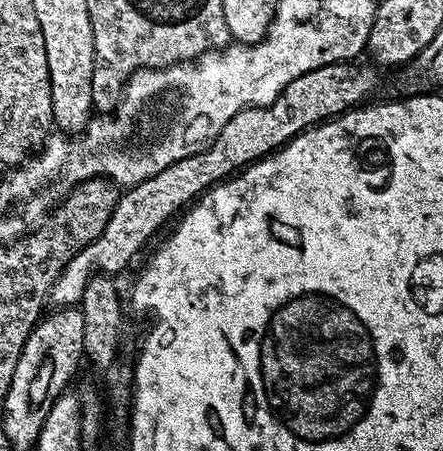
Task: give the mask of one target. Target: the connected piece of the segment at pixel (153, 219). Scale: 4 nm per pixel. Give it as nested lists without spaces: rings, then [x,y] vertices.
[[[347,61],[324,65],[320,69],[312,69],[312,73],[296,77],[296,81],[292,81],[279,93],[276,101],[263,107],[243,107],[200,153],[192,153],[192,157],[184,157],[184,161],[168,165],[168,169],[156,173],[156,177],[148,177],[144,182],[123,190],[104,233],[100,233],[96,241],[76,253],[76,257],[72,257],[72,261],[68,261],[68,265],[64,265],[64,269],[56,277],[50,290],[49,302],[54,302],[55,308],[81,304],[84,289],[91,277],[99,273],[117,276],[117,271],[124,270],[166,222],[169,224],[205,191],[223,179],[231,178],[257,159],[263,159],[277,151],[279,147],[295,139],[301,131],[317,127],[319,123],[325,123],[336,115],[343,115],[345,111],[369,100],[369,95],[378,87],[379,68],[369,62],[362,62]]]

